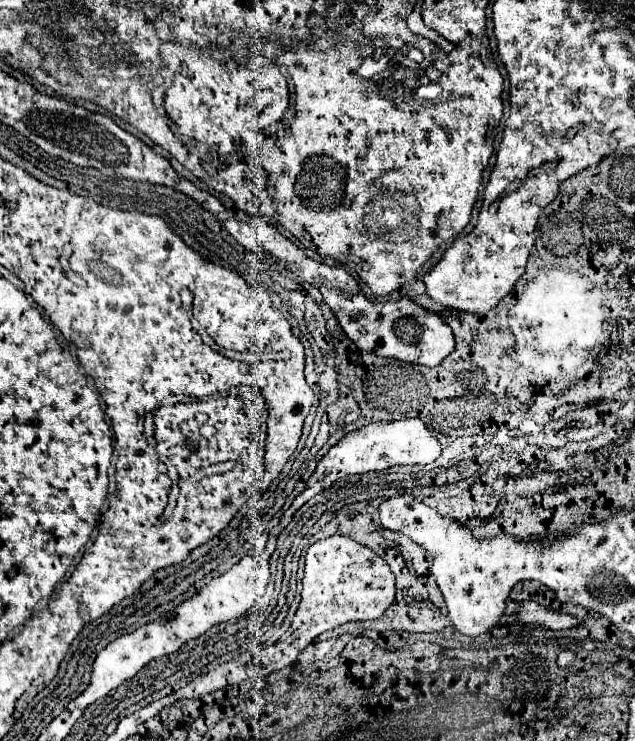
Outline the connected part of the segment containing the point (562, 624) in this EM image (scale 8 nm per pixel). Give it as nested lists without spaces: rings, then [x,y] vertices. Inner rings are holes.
[[[524,603],[524,607],[520,609],[520,621],[522,623],[530,623],[530,625],[540,625],[546,629],[570,629],[580,625],[580,621],[572,615],[558,615],[538,603]]]

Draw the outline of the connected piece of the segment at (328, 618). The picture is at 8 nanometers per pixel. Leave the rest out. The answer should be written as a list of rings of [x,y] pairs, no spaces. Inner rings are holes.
[[[328,537],[308,547],[302,601],[290,623],[288,633],[282,635],[274,645],[262,647],[262,677],[276,669],[292,665],[296,657],[324,631],[330,631],[348,621],[378,619],[394,603],[394,573],[372,549],[348,539]]]

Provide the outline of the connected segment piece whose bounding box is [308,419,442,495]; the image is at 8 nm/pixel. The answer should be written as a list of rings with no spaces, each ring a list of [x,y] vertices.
[[[402,419],[402,421],[390,421],[390,423],[370,423],[370,425],[364,425],[364,427],[360,427],[360,429],[356,429],[356,431],[350,431],[348,435],[344,435],[336,445],[332,445],[330,449],[328,449],[328,453],[320,459],[320,463],[318,463],[318,467],[316,467],[316,471],[312,473],[312,483],[308,483],[308,487],[310,485],[314,485],[314,495],[318,495],[318,493],[322,493],[322,491],[326,491],[332,483],[336,483],[338,479],[342,479],[342,477],[346,477],[346,475],[358,475],[358,473],[368,473],[368,471],[378,471],[378,469],[388,469],[388,467],[392,467],[392,465],[428,465],[428,463],[432,463],[432,461],[436,461],[438,457],[440,457],[440,451],[442,451],[442,447],[440,447],[440,443],[438,443],[438,439],[432,435],[432,431],[420,421],[420,419]]]

